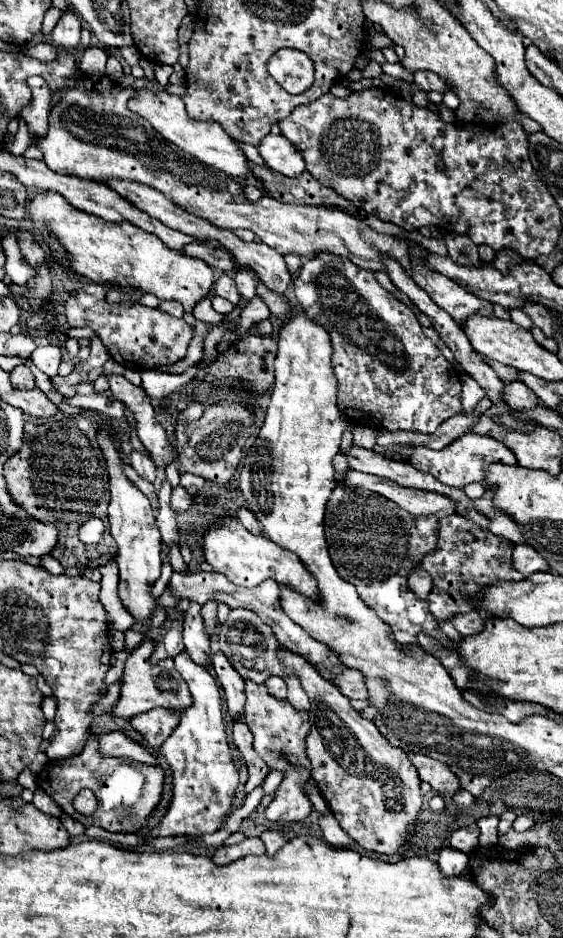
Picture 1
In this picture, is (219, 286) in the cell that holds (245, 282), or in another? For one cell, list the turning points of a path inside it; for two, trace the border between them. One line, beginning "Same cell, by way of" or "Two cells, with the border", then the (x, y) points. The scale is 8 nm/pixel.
Two cells, with the border (233, 276), (237, 290), (241, 295), (241, 298)

